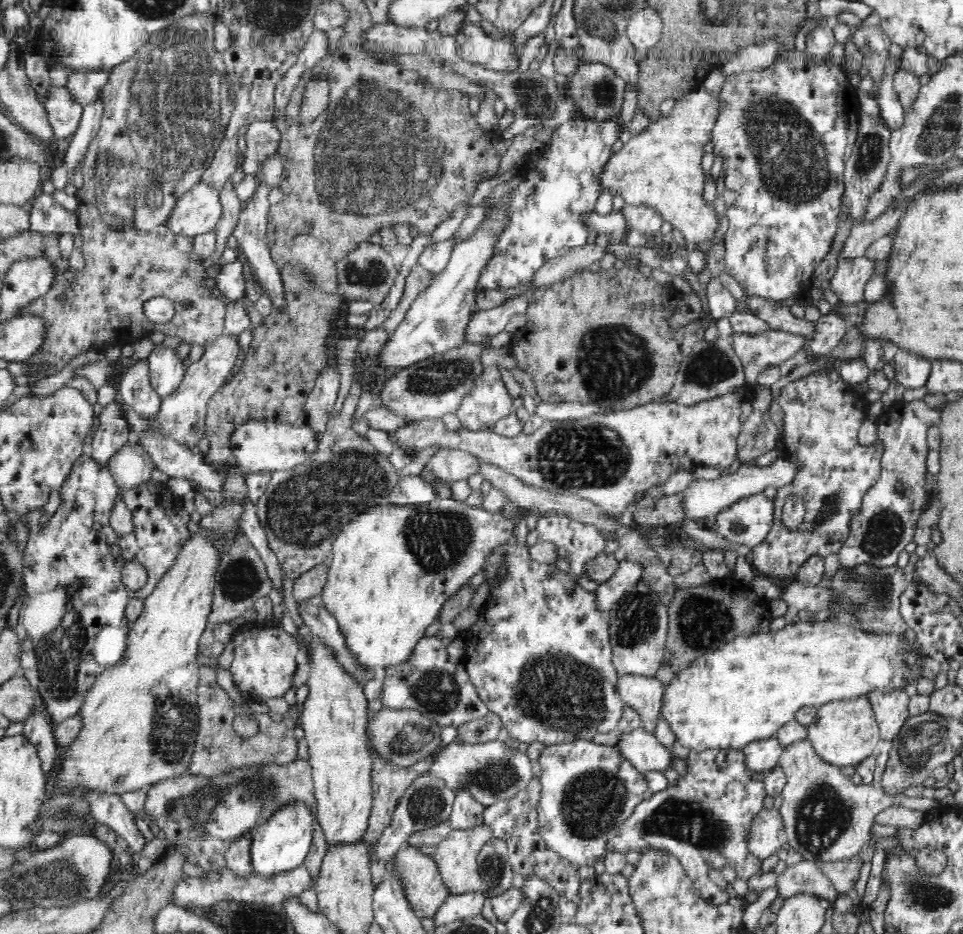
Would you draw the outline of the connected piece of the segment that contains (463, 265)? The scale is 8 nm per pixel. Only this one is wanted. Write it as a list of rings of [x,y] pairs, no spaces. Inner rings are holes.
[[[505,209],[494,210],[485,221],[480,222],[480,228],[474,234],[453,247],[448,266],[442,272],[436,273],[430,286],[414,300],[404,320],[381,350],[378,361],[383,369],[398,371],[435,354],[444,354],[467,344],[466,332],[472,315],[470,308],[475,303],[477,282],[481,270],[492,256],[493,244],[508,215]]]

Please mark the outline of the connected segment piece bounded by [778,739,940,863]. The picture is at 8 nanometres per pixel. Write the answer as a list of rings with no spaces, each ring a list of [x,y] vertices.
[[[806,739],[784,748],[779,762],[786,773],[786,786],[782,792],[782,815],[790,847],[799,852],[804,860],[828,863],[846,861],[857,856],[868,845],[874,817],[885,808],[900,804],[912,810],[931,812],[940,805],[936,798],[892,798],[882,787],[871,784],[854,784],[842,774],[841,767],[824,762]]]

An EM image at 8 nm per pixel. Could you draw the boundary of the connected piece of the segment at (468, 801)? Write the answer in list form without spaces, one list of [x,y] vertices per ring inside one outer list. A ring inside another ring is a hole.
[[[460,787],[455,792],[453,807],[449,816],[454,830],[466,830],[468,826],[484,822],[485,807],[470,794],[468,787]]]

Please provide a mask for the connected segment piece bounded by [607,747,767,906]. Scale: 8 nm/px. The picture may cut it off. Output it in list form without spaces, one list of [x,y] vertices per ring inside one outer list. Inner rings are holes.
[[[730,747],[692,749],[685,763],[686,774],[674,786],[667,784],[638,803],[620,826],[618,836],[609,842],[607,854],[626,854],[630,850],[638,853],[648,846],[669,851],[680,860],[702,899],[718,906],[728,897],[722,884],[710,880],[712,870],[730,867],[744,881],[762,870],[763,860],[751,852],[749,843],[754,818],[764,809],[766,773],[750,770],[743,749]]]

